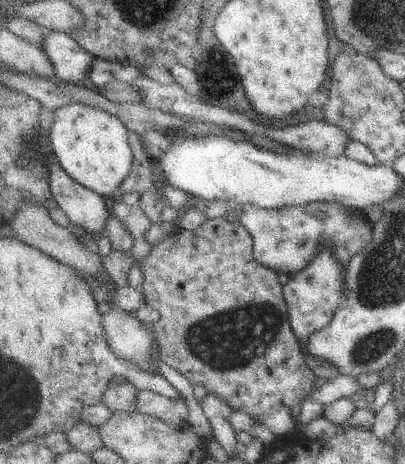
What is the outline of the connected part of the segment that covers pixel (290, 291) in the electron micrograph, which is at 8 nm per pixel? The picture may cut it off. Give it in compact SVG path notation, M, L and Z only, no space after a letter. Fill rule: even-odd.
M321 247L316 261L294 279L290 279L285 287L285 298L291 309L291 322L302 343L310 342L311 337L328 326L335 317L339 307L343 304L346 293L346 272L340 271L343 265L332 257L332 253Z

